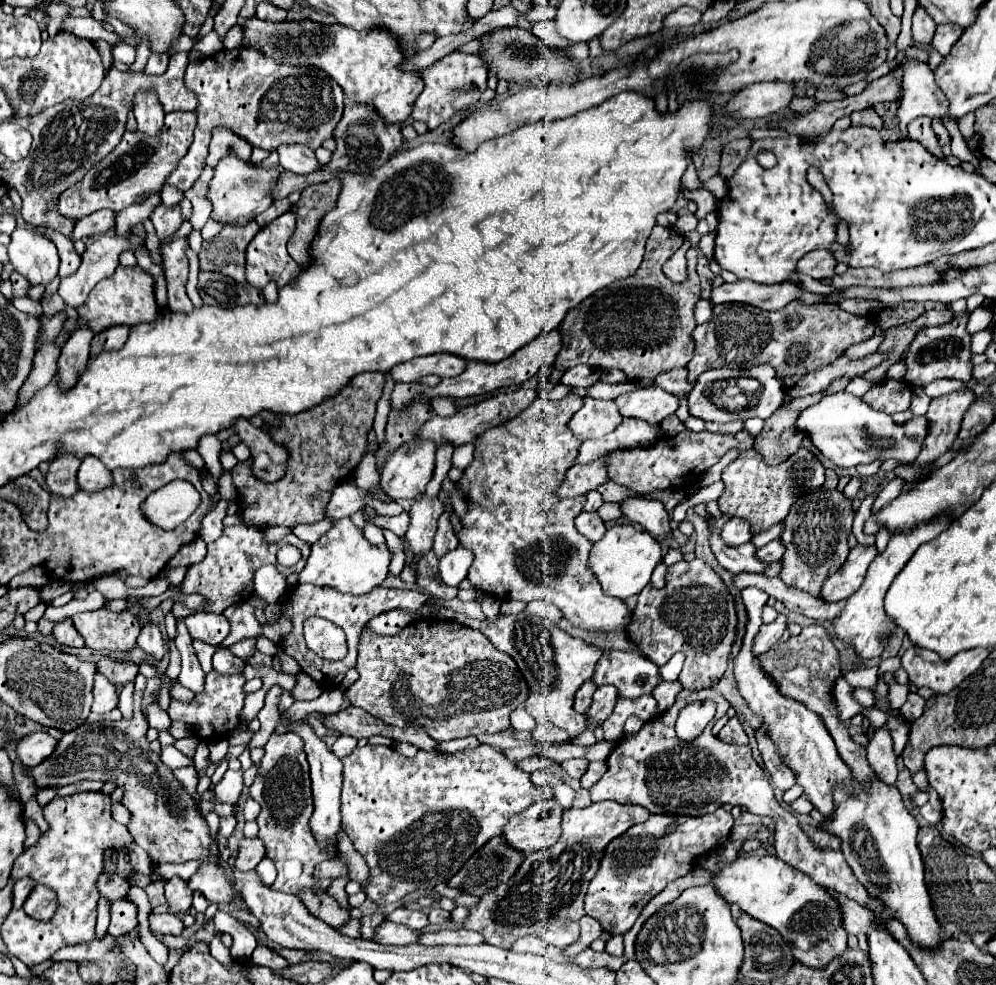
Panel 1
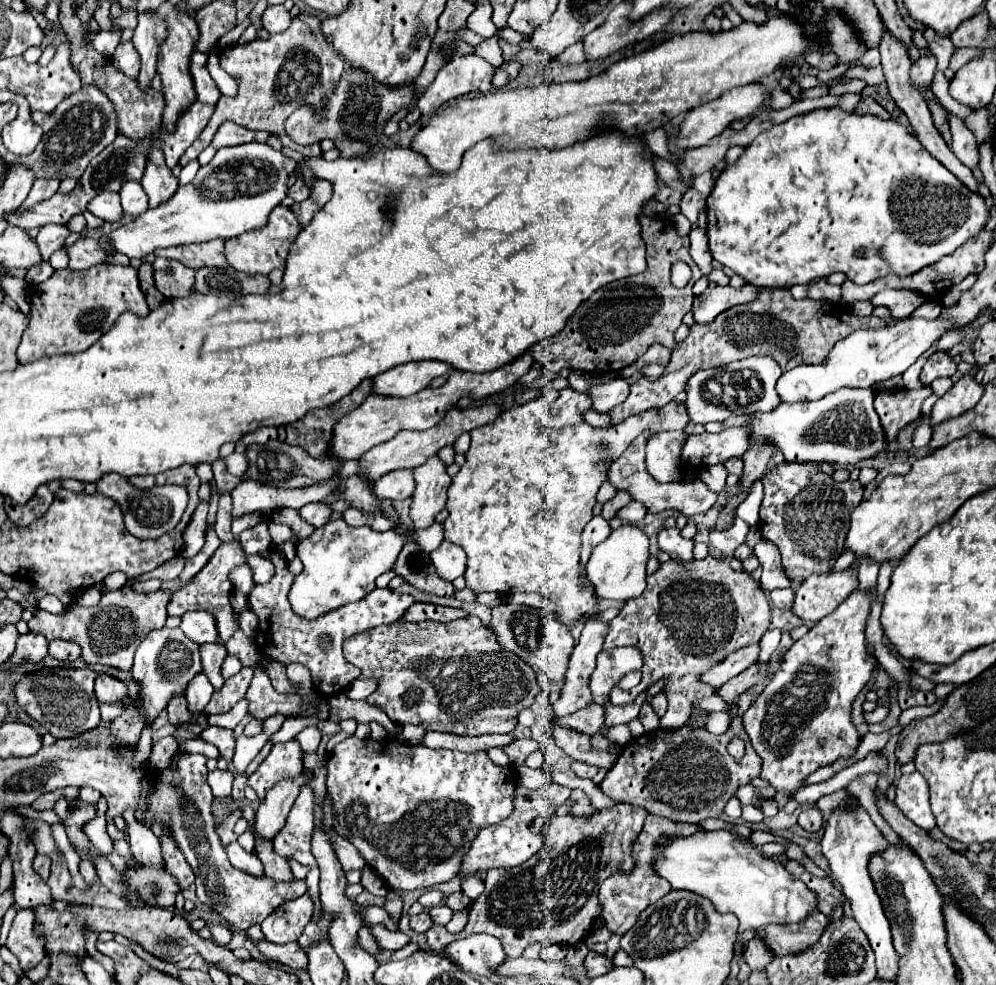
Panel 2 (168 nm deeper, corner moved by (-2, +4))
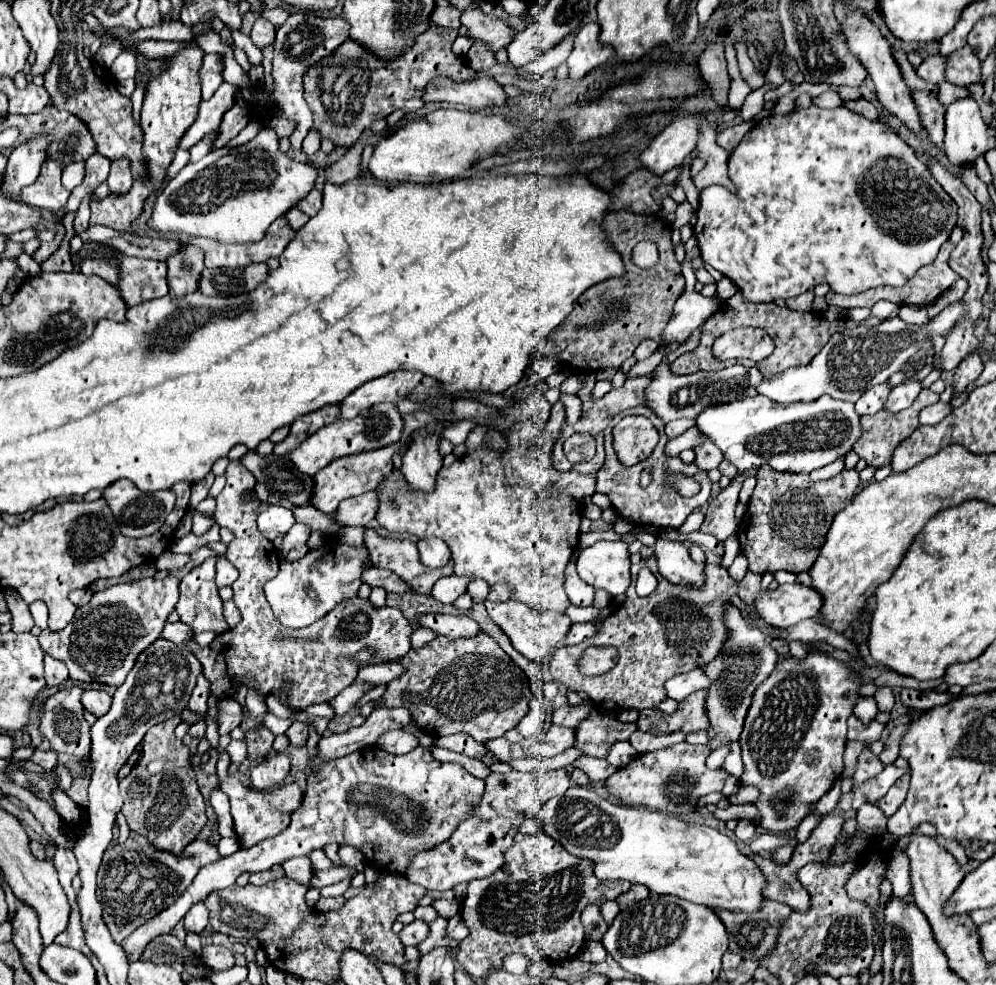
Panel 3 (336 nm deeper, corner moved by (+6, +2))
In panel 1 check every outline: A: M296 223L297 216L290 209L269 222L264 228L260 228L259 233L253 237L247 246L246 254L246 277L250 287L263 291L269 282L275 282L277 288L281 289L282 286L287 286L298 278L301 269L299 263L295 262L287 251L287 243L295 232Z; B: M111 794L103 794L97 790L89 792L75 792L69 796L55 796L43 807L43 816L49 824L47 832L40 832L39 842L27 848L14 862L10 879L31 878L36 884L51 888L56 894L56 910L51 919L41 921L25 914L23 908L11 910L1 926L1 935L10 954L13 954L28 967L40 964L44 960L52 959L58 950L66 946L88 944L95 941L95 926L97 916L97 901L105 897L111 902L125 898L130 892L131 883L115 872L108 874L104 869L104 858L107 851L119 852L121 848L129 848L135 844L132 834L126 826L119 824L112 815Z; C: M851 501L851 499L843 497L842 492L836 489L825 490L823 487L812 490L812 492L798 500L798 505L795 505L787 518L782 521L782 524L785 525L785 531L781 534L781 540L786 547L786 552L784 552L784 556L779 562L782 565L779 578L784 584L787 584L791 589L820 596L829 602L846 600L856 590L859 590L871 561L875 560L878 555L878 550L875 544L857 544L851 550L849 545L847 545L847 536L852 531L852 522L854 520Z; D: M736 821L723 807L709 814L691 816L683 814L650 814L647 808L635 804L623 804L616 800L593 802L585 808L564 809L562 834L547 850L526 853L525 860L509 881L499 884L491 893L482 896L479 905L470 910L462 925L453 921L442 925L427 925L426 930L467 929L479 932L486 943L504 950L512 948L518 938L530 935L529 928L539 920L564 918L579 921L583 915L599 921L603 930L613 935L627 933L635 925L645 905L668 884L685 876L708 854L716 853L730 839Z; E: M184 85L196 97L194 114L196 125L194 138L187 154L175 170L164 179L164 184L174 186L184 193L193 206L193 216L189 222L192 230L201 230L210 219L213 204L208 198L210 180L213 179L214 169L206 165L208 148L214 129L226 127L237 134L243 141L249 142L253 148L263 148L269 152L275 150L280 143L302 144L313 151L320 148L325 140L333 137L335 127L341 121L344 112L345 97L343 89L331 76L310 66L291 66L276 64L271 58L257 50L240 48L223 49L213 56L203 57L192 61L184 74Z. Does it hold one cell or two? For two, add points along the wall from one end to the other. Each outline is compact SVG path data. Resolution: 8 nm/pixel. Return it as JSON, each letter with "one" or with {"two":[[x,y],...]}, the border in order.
{"A":"one","B":{"two":[[104,871],[96,880],[96,887],[100,896]]},"C":{"two":[[850,550],[845,561],[822,584],[819,595]]},"D":{"two":[[650,814],[614,837],[602,851],[583,898],[586,914]]},"E":{"two":[[205,164],[196,181],[183,192]]}}

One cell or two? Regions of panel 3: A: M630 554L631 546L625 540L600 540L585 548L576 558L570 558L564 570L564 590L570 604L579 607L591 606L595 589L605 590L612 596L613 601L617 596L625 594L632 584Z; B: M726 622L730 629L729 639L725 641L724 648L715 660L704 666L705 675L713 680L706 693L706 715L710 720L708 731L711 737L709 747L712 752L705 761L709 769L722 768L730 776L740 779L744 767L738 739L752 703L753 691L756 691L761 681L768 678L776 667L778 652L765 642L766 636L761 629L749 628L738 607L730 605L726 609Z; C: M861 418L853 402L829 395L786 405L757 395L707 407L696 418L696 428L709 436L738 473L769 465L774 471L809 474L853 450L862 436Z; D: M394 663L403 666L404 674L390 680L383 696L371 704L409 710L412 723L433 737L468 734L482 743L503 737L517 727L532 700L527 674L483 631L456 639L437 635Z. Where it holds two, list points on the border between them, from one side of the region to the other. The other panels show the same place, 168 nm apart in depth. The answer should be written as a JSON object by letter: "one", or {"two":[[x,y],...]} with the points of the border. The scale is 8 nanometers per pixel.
{"A":{"two":[[576,558],[575,569],[578,575],[594,589]]},"B":{"two":[[712,751],[722,743],[727,742],[730,745],[721,764],[722,767]]},"C":"one","D":"one"}

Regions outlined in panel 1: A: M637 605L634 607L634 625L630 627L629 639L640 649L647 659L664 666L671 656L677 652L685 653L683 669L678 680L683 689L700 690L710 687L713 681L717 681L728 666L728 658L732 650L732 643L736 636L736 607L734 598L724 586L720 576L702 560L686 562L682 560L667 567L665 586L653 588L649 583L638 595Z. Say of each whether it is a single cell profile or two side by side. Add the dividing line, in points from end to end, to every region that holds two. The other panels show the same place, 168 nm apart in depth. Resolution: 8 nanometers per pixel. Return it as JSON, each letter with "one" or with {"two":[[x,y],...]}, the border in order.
{"A":"one"}

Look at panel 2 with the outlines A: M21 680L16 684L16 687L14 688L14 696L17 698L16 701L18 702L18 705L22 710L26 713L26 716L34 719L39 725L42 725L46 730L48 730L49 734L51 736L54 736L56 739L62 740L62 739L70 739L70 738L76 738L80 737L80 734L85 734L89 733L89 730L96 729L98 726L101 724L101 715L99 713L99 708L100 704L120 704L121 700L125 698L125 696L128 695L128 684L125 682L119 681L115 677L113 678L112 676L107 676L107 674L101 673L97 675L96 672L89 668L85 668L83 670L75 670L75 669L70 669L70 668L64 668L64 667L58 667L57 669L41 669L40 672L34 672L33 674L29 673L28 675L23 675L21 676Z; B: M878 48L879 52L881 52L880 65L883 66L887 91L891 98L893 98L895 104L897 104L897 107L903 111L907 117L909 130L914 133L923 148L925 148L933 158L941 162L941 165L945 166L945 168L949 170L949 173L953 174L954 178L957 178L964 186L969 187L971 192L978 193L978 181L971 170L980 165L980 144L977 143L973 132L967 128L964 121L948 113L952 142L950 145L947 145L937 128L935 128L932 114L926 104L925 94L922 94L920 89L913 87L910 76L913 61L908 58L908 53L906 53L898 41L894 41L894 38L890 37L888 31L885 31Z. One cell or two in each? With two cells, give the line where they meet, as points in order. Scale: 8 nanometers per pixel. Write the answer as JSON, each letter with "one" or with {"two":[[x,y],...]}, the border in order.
{"A":{"two":[[97,675],[93,682],[93,691],[100,703]]},"B":{"two":[[950,145],[949,149],[953,155],[962,164],[971,169]]}}

